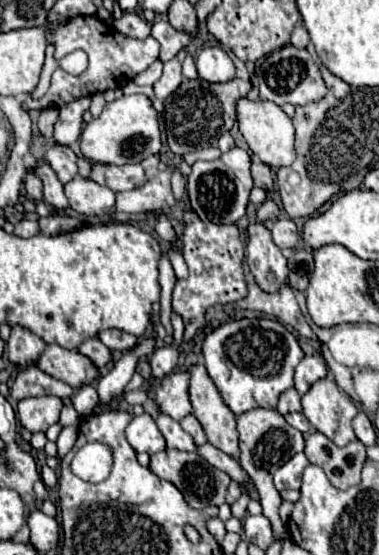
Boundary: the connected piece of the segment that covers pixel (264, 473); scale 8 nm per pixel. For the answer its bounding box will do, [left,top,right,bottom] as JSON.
[236,410,304,538]

